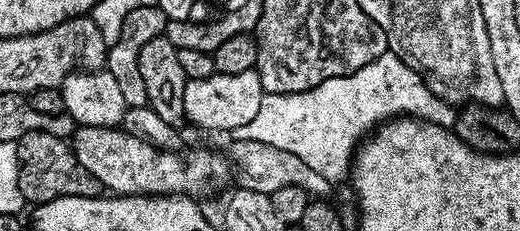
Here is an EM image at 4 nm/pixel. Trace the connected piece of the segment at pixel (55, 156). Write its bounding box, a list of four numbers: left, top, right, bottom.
[17,131,105,205]

